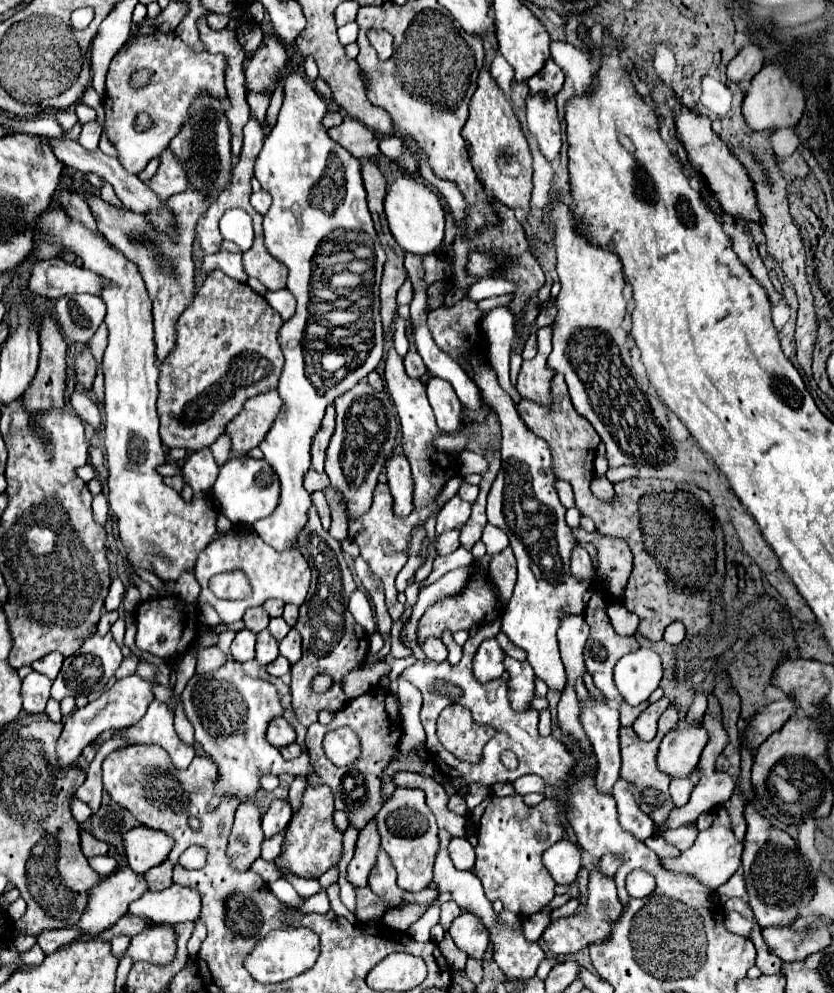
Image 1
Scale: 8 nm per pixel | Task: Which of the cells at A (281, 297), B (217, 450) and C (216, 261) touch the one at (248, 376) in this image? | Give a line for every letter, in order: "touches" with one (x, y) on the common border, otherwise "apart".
A: touches (273, 308)
B: touches (215, 439)
C: touches (227, 275)

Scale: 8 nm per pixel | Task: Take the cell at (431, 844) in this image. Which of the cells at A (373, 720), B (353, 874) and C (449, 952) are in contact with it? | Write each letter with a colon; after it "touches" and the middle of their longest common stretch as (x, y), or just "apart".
A: touches (379, 809)
B: touches (377, 833)
C: apart

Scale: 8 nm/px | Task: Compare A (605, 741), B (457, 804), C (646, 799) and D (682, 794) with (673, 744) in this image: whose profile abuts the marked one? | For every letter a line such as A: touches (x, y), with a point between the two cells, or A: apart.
A: apart
B: apart
C: touches (659, 747)
D: touches (679, 778)

